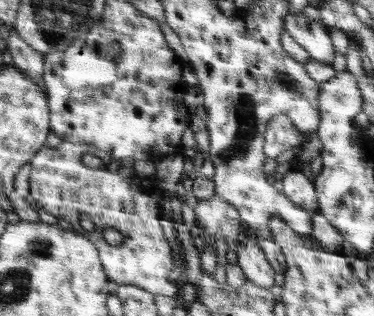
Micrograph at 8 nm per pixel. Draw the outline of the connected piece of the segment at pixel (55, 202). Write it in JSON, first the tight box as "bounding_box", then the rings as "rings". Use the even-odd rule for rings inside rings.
{"bounding_box":[29,139,179,299],"rings":[[[65,139],[62,141],[57,148],[51,149],[48,145],[41,147],[32,158],[29,174],[30,200],[49,214],[70,222],[75,232],[85,235],[96,245],[109,280],[118,285],[133,284],[148,290],[151,294],[162,294],[176,299],[179,294],[178,279],[169,278],[173,270],[171,246],[159,222],[159,204],[163,200],[162,188],[151,178],[125,180],[119,174],[109,172],[109,154],[97,149],[96,145],[73,144]],[[83,154],[97,156],[103,162],[103,166],[85,166],[81,159]],[[133,182],[137,182],[137,188]],[[83,216],[93,222],[94,228],[91,232],[86,232],[81,226]],[[107,228],[115,228],[123,234],[121,244],[112,246],[105,241],[103,230]]]}

